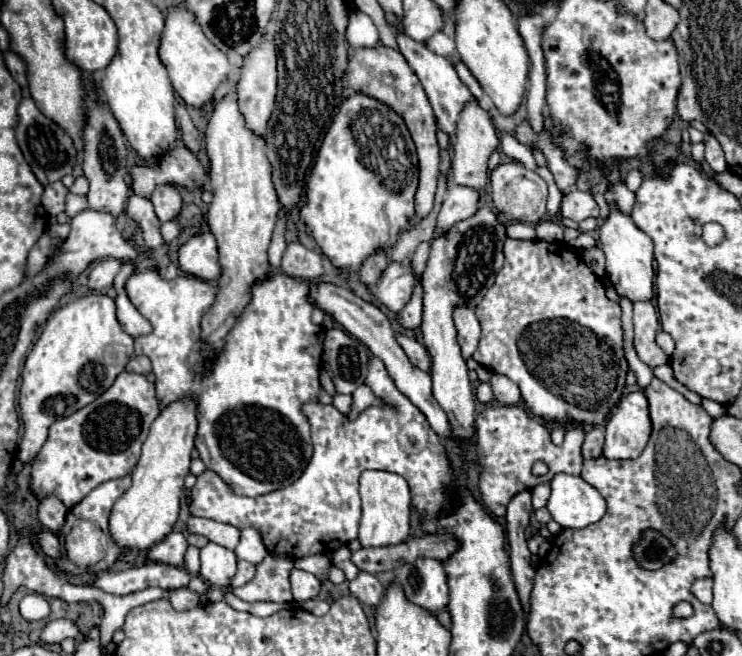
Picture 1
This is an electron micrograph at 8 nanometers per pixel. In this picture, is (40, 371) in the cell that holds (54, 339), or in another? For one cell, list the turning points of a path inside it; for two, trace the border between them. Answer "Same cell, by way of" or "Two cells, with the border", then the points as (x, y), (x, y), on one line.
Same cell, by way of (43, 373)

